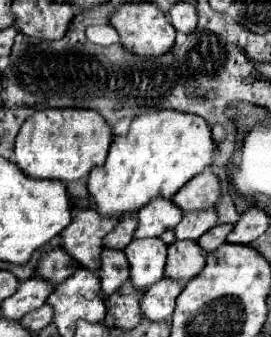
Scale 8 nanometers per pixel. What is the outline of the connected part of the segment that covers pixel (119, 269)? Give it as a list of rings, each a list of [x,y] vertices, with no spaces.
[[[102,250],[102,264],[98,270],[100,290],[104,296],[114,294],[128,280],[128,260],[122,250]]]

